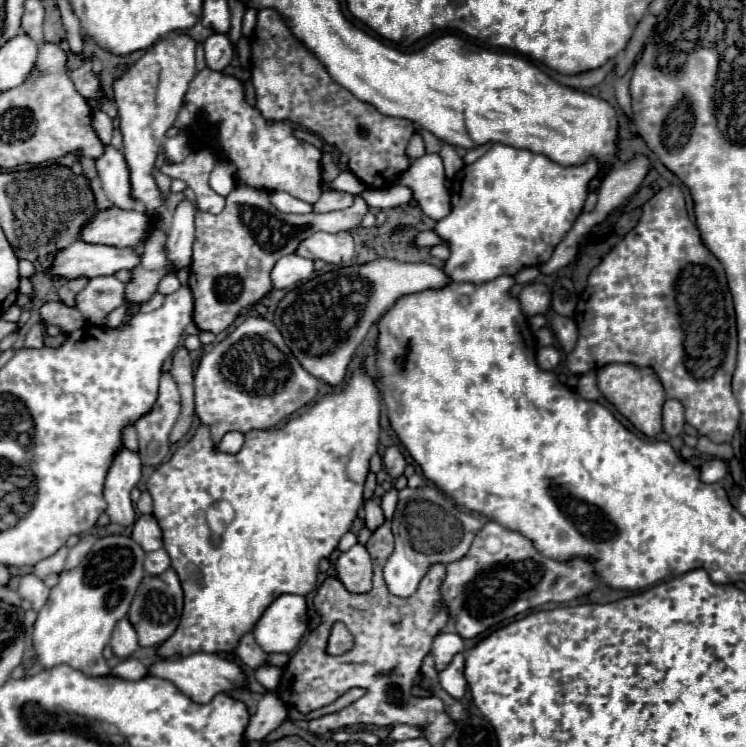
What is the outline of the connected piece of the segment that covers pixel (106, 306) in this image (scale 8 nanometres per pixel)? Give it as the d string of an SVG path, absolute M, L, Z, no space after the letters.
M114 276L92 278L88 286L76 296L76 308L84 320L92 326L100 326L102 320L118 306L124 304L124 284Z

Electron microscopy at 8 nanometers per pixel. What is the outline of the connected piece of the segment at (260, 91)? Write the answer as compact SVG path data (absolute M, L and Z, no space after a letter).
M272 8L258 10L258 24L254 30L254 38L250 42L250 52L252 52L252 62L250 62L250 72L252 72L252 84L256 90L256 108L260 114L268 120L290 120L294 124L304 126L310 132L316 132L326 144L336 146L342 154L346 154L348 168L352 174L362 180L366 186L390 186L398 182L398 178L408 170L410 158L406 154L408 140L416 132L416 126L412 120L406 118L392 118L380 114L372 104L366 104L358 100L352 92L336 84L326 66L300 42L294 38L290 32L286 20Z

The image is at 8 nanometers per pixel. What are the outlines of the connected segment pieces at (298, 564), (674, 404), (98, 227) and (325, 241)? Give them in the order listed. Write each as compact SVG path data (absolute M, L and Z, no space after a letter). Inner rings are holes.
M362 370L356 372L348 386L340 392L340 394L328 394L322 400L318 400L308 412L290 418L282 428L272 428L272 430L250 430L246 434L246 442L242 446L240 452L236 454L226 454L226 452L218 452L214 448L214 440L210 430L206 428L206 424L200 424L196 428L196 434L184 444L180 446L172 458L164 464L160 464L160 468L150 476L146 488L152 496L154 502L154 516L158 520L158 526L162 530L162 542L164 542L164 550L170 554L172 560L172 568L176 570L182 590L184 590L184 610L182 610L182 618L180 624L176 628L176 632L158 646L158 656L160 658L172 658L172 656L190 656L194 652L232 652L238 646L238 638L242 638L242 634L248 634L254 630L254 622L258 622L258 618L262 618L262 610L266 610L266 606L270 606L270 602L274 602L274 598L278 598L278 594L300 594L306 596L308 592L312 592L316 588L316 580L318 580L318 564L322 558L328 558L336 548L340 538L350 530L362 502L362 490L364 490L364 480L368 474L368 462L370 458L378 452L378 434L380 434L380 394L376 390L376 384L372 382L372 378L368 378ZM216 500L228 500L234 510L236 510L236 518L232 522L232 526L228 526L218 540L214 542L212 532L206 524L206 510L212 502Z
M678 400L664 402L664 432L668 436L680 436L684 430L684 406Z
M106 208L98 210L80 230L80 240L106 246L138 246L148 232L150 218L140 210Z
M316 232L302 240L296 250L298 256L310 260L324 260L328 264L344 264L354 256L354 242L350 232Z

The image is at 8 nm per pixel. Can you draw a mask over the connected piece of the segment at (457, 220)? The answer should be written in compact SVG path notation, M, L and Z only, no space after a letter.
M492 144L490 150L478 158L474 164L462 168L458 176L452 178L452 212L442 218L434 232L448 246L450 256L442 270L450 274L452 282L490 282L502 274L518 274L526 266L542 266L552 256L558 242L572 228L582 212L584 200L588 196L588 182L598 174L596 160L588 160L582 166L558 166L542 154L530 150L512 148L506 144Z

